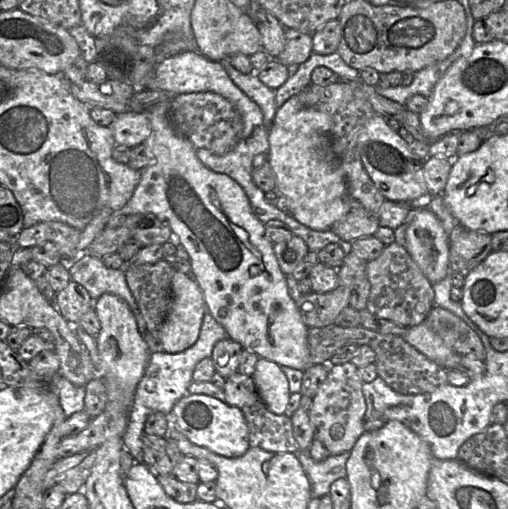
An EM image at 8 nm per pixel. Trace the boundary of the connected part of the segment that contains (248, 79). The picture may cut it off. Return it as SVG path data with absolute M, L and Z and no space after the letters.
M230 58L219 62L235 85L260 107L269 131L278 109L275 102L276 91L267 87L258 78L256 71L252 70L252 73L248 74L241 73L231 64Z

